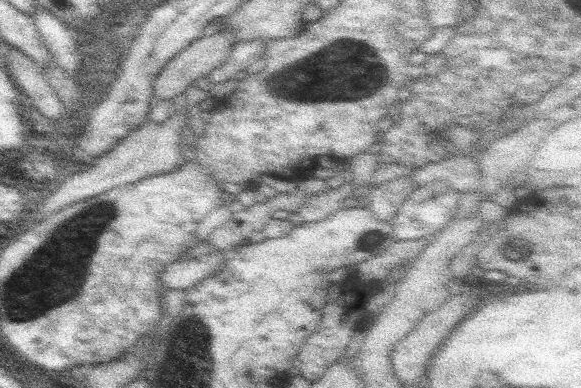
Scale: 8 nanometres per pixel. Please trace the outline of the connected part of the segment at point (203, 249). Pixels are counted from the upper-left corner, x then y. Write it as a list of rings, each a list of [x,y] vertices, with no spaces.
[[[201,243],[183,257],[179,257],[175,263],[167,265],[161,273],[161,281],[169,289],[177,289],[177,287],[187,289],[197,281],[205,279],[209,273],[213,273],[221,263],[223,263],[221,253],[209,247],[207,243]]]

